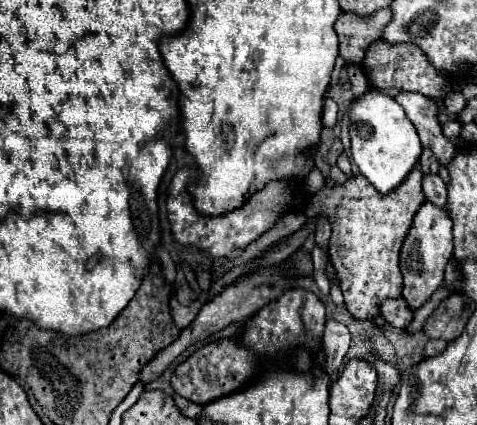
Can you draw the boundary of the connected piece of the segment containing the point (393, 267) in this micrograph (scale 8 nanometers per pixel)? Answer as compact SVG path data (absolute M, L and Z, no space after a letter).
M417 166L403 186L381 196L359 174L341 186L323 186L311 200L309 210L323 210L331 220L333 234L329 242L329 258L337 270L347 310L357 320L373 322L379 316L379 302L401 298L403 274L399 270L399 250L407 238L415 212L425 202L421 178L423 174Z

